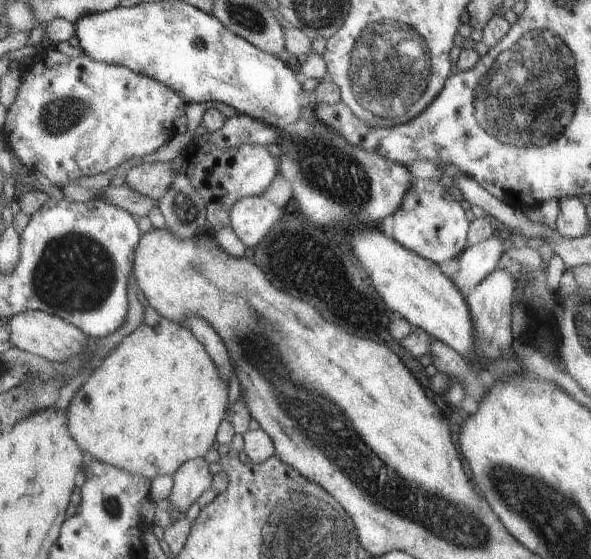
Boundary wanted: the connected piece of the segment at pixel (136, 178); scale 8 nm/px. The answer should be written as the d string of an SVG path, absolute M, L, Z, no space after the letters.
M141 162L128 169L125 174L125 185L134 192L158 201L170 188L173 178L172 163Z

